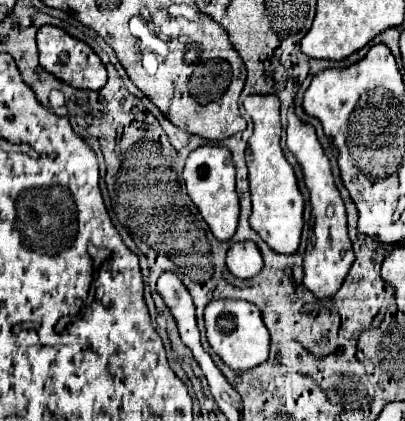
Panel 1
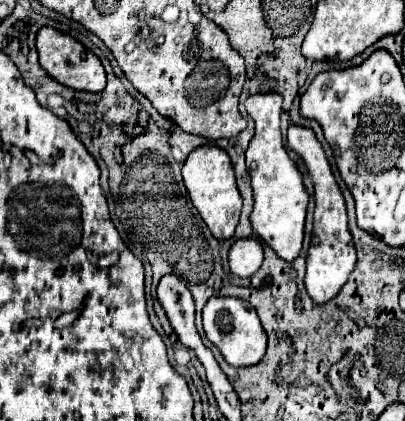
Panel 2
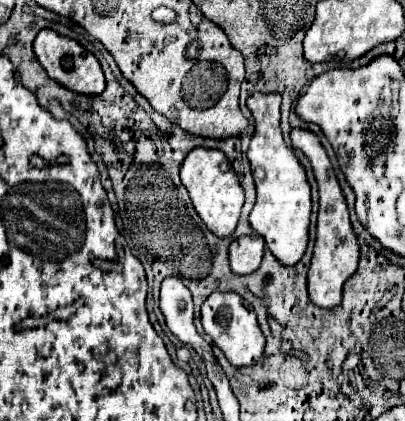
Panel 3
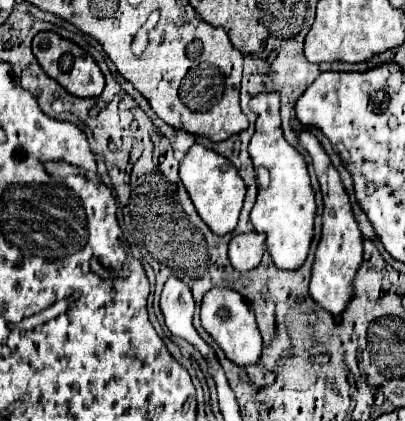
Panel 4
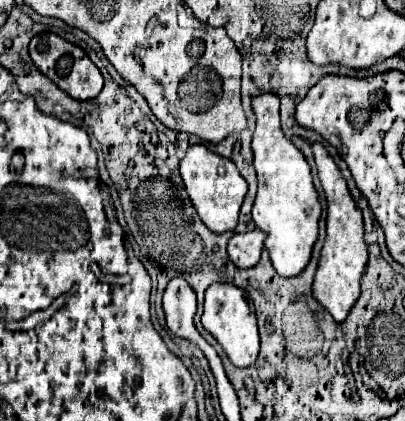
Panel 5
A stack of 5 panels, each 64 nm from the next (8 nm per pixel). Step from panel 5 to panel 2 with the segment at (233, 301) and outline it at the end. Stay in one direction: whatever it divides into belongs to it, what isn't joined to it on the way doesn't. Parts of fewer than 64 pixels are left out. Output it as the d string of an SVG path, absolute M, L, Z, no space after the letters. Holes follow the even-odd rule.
M214 296L204 306L202 318L204 318L206 338L220 350L220 354L224 356L224 360L230 366L234 366L234 368L254 366L264 358L268 338L260 324L260 318L250 302L246 302L242 298L234 298L234 296Z

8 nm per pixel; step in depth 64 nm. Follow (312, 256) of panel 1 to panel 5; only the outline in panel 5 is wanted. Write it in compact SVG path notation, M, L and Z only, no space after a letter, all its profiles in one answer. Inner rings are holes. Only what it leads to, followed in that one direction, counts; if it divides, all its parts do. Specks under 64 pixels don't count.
M312 142L312 152L316 160L316 170L320 184L324 188L326 200L328 200L328 218L326 218L326 240L324 248L320 252L314 284L312 284L312 294L314 298L332 314L336 322L342 322L354 302L360 296L360 278L364 274L364 266L368 262L368 250L366 250L366 240L364 240L364 224L362 224L362 214L356 208L348 186L326 152L326 148L318 142Z

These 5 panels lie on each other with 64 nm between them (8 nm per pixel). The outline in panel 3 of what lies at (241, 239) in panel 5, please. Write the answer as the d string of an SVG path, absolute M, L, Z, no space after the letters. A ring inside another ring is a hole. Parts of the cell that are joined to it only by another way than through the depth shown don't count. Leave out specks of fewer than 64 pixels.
M242 236L230 244L230 268L234 274L252 274L258 270L264 254L264 238L262 236Z

